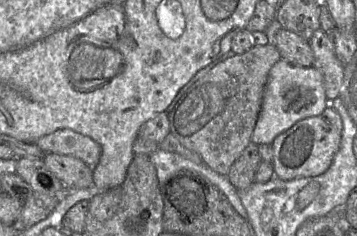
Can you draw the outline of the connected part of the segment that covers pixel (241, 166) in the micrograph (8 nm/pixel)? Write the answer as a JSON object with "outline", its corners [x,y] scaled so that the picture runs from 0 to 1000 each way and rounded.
{"outline":[[[700,602],[647,699],[636,750],[664,805],[683,805],[714,771],[714,737],[731,686],[723,614]]]}

